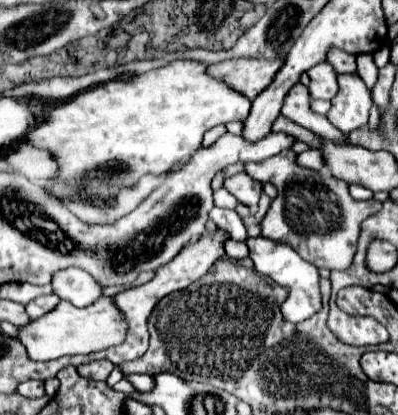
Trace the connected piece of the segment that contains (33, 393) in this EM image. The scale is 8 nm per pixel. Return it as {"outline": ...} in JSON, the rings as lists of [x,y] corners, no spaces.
{"outline":[[[23,382],[23,386],[19,386],[17,392],[25,398],[39,398],[45,394],[45,388],[43,382]]]}

